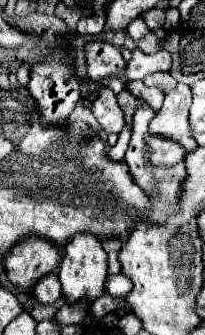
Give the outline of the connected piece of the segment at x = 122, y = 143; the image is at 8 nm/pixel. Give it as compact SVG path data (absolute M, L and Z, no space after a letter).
M125 125L118 135L116 144L109 150L108 156L111 160L122 161L125 152L128 148L129 140L131 137L131 130L128 125Z

